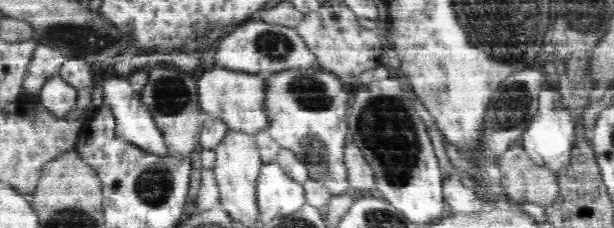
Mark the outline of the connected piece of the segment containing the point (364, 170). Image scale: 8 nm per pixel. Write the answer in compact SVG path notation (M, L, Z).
M350 140L344 151L344 162L348 170L348 181L353 189L376 188L374 170L368 165L363 152Z

